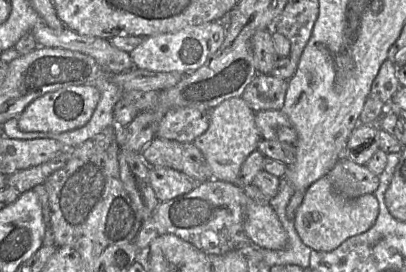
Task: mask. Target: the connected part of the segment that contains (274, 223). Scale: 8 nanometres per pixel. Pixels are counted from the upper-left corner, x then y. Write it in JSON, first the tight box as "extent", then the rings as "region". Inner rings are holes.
{"extent":[244,200,287,250],"region":[[[248,200],[244,229],[251,243],[259,249],[281,250],[287,245],[287,234],[270,204]]]}

